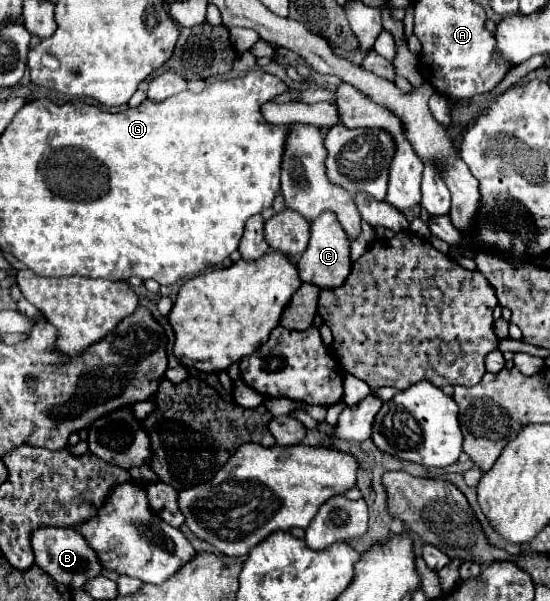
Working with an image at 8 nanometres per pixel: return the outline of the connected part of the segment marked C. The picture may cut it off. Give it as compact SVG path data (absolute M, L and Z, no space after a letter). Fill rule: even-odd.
M323 212L319 218L311 222L311 240L307 250L297 260L297 270L301 282L317 284L321 290L325 288L337 288L345 282L345 278L351 272L351 260L349 260L349 238L345 236L345 230L337 222L333 212Z

